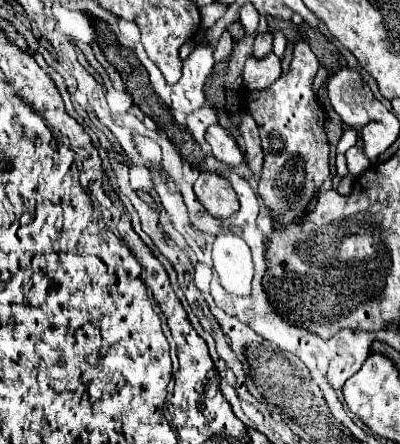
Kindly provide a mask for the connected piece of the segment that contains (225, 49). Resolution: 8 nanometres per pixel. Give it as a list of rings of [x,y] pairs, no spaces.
[[[225,30],[225,34],[221,34],[221,38],[219,38],[219,42],[217,42],[217,46],[215,46],[215,60],[219,62],[219,60],[223,60],[223,58],[227,58],[229,54],[231,54],[231,50],[233,50],[233,38],[231,38],[231,34]]]

